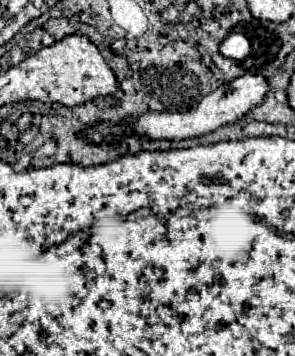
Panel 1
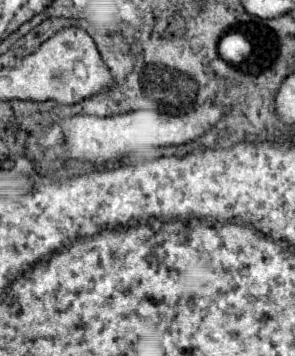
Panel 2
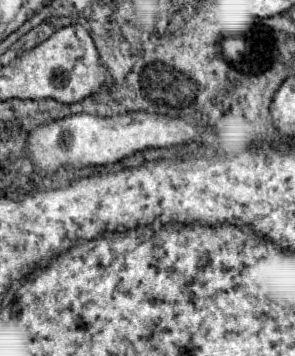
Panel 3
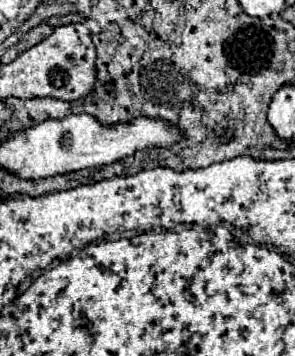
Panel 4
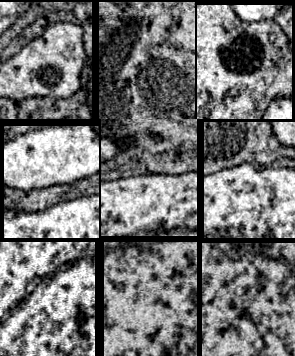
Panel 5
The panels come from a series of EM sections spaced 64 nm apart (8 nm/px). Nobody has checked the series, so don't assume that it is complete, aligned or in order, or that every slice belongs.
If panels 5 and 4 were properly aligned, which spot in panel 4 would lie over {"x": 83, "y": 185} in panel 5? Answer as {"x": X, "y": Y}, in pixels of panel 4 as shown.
{"x": 80, "y": 178}

